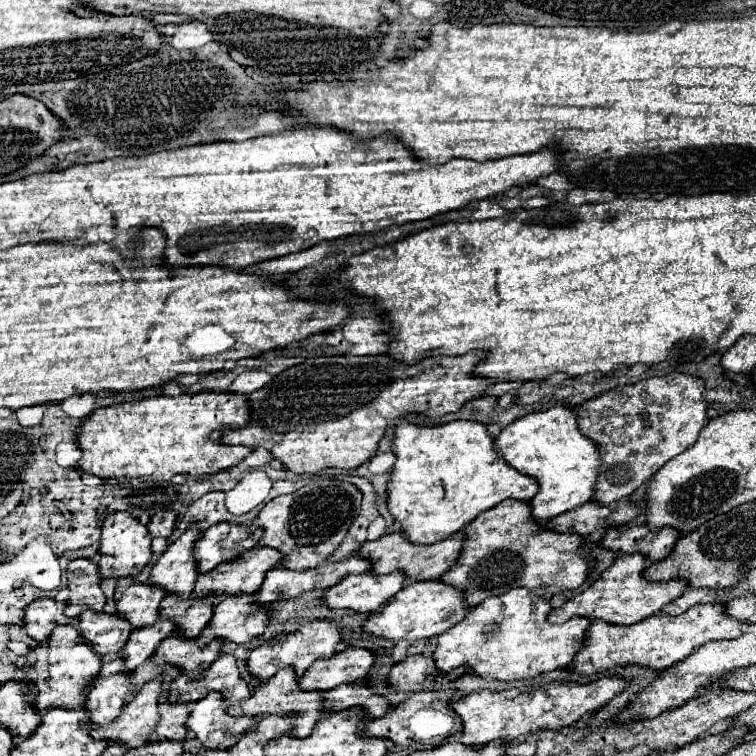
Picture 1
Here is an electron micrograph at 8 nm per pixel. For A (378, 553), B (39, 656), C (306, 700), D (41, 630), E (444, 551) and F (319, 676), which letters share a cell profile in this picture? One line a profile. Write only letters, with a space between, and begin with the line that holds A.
A E
B
C
D
F

